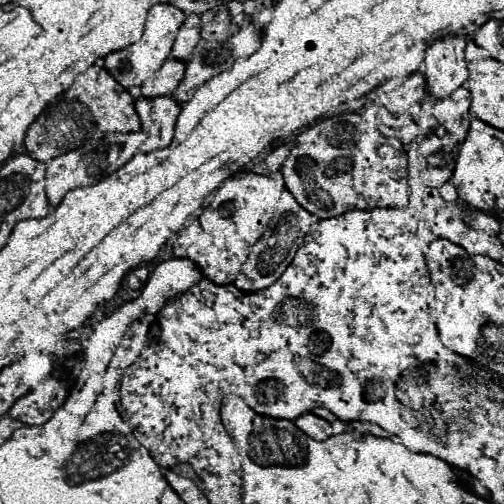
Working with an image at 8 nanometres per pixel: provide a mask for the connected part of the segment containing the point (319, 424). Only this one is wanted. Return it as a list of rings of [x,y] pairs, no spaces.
[[[302,415],[298,421],[296,421],[298,429],[302,429],[306,435],[310,435],[312,439],[318,439],[318,441],[324,441],[324,439],[330,439],[332,437],[332,425],[324,419],[320,419],[318,415]]]

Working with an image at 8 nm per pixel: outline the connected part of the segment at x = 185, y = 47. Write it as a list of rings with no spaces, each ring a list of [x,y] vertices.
[[[188,15],[186,21],[180,25],[180,29],[174,35],[172,47],[170,47],[170,55],[176,61],[184,61],[188,57],[188,53],[192,51],[192,47],[198,41],[198,17],[196,15]]]

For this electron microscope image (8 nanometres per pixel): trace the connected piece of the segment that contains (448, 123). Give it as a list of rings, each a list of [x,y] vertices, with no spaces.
[[[458,87],[448,99],[438,99],[434,105],[436,121],[446,129],[454,143],[464,143],[470,131],[470,107],[472,95],[466,87]]]

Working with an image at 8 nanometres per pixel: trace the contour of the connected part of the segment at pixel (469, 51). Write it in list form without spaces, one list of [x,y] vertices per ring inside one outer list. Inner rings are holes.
[[[468,43],[468,47],[466,47],[466,63],[476,63],[476,59],[486,59],[486,57],[488,57],[488,53],[482,47],[478,47],[474,43]]]

